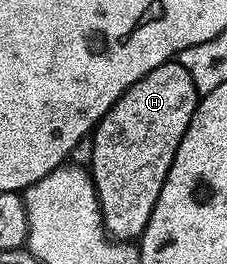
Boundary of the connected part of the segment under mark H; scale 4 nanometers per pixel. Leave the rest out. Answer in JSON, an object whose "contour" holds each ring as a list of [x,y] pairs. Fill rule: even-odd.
{"contour":[[[171,61],[152,69],[152,73],[140,77],[140,81],[136,81],[136,85],[132,85],[119,97],[116,105],[112,105],[109,113],[94,128],[92,132],[94,148],[90,151],[88,170],[98,194],[102,223],[110,238],[119,241],[137,240],[148,225],[148,217],[152,217],[152,209],[156,209],[160,189],[164,189],[168,169],[172,169],[176,149],[192,121],[199,98],[196,85],[192,85],[192,76],[188,73],[188,69],[184,69],[184,65],[176,61]]]}

